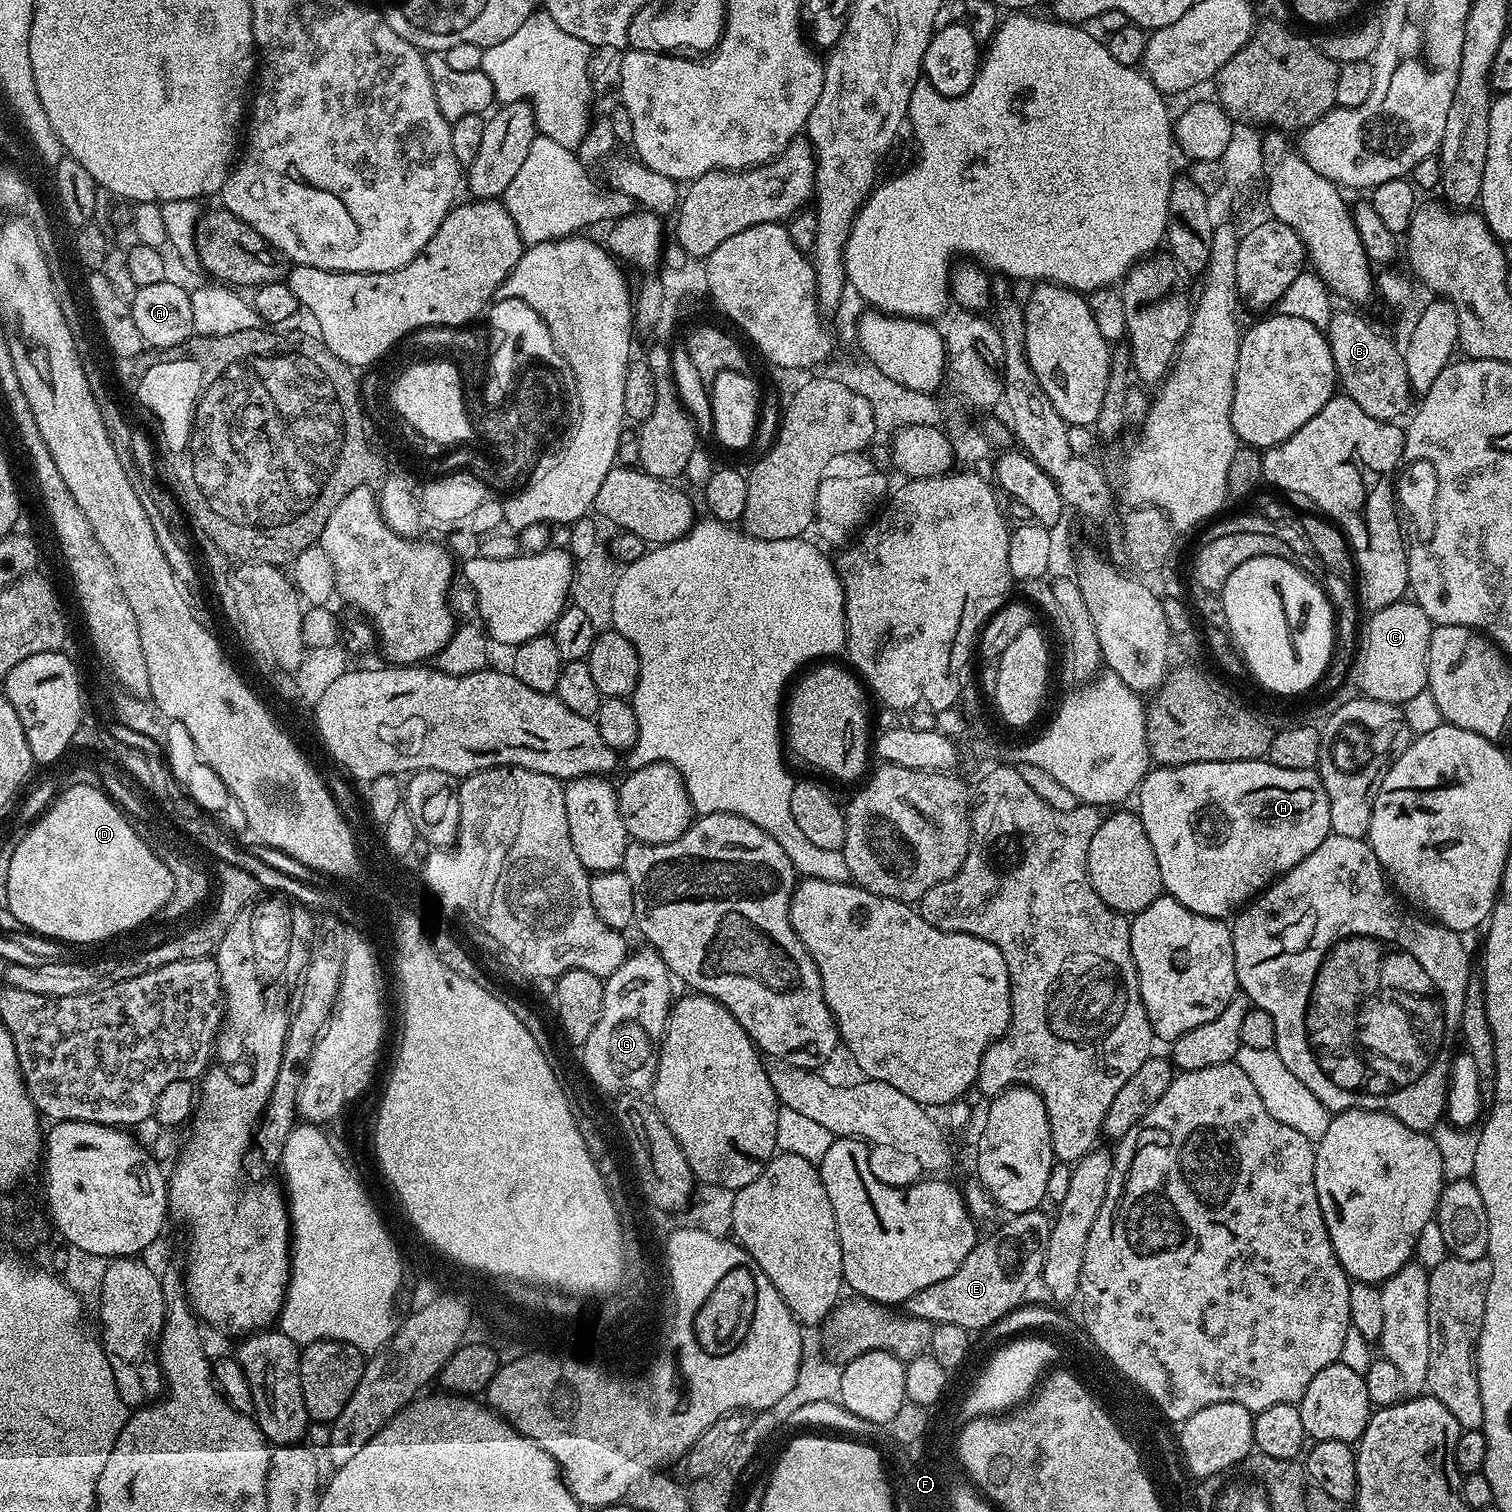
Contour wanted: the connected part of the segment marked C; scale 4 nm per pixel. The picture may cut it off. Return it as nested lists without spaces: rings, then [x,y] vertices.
[[[1397,602],[1367,617],[1364,633],[1359,633],[1354,648],[1354,675],[1358,678],[1360,696],[1369,700],[1403,705],[1414,698],[1414,694],[1428,687],[1428,647],[1432,637],[1433,623],[1415,602]]]

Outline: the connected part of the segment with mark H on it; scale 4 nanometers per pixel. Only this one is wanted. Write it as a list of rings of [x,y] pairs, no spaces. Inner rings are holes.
[[[1267,758],[1263,760],[1243,760],[1242,762],[1194,762],[1183,764],[1177,768],[1156,766],[1145,776],[1138,789],[1140,808],[1138,815],[1142,826],[1146,830],[1146,838],[1150,838],[1150,846],[1154,846],[1154,858],[1158,858],[1158,870],[1162,870],[1164,892],[1173,896],[1186,910],[1194,910],[1194,914],[1228,918],[1241,906],[1247,905],[1257,894],[1264,891],[1269,884],[1280,879],[1302,858],[1314,854],[1318,846],[1322,846],[1324,839],[1332,832],[1330,826],[1330,802],[1326,798],[1326,790],[1320,781],[1319,771],[1313,769],[1283,769],[1271,763]]]

